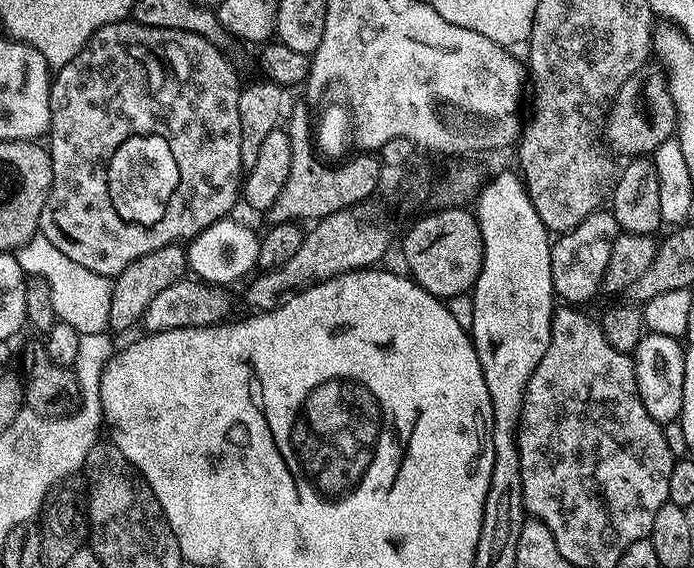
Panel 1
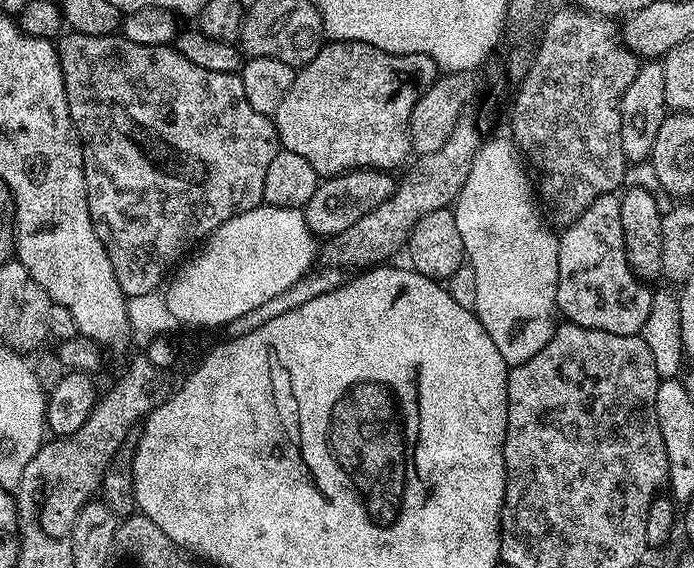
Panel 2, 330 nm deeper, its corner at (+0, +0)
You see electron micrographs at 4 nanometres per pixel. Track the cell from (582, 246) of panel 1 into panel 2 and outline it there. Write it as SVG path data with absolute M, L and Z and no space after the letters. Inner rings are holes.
M602 194L602 198L594 198L594 202L586 206L584 213L559 233L558 239L560 245L558 246L556 307L559 315L567 323L577 324L590 330L602 330L606 334L634 336L643 333L646 317L650 314L653 289L633 272L628 261L622 230L620 196Z

